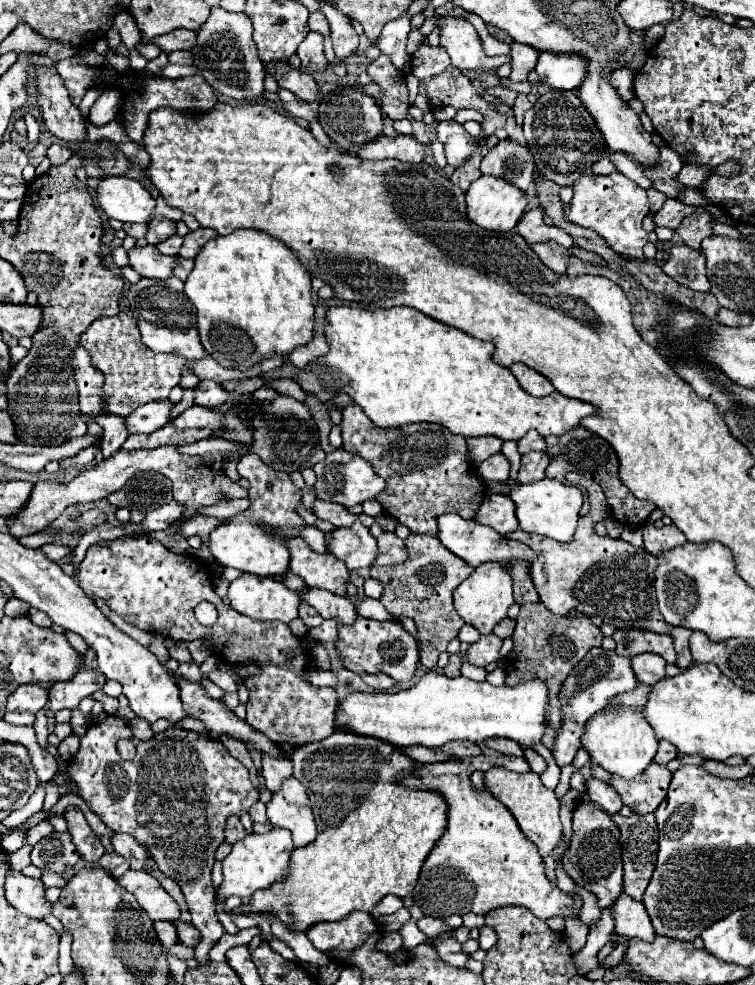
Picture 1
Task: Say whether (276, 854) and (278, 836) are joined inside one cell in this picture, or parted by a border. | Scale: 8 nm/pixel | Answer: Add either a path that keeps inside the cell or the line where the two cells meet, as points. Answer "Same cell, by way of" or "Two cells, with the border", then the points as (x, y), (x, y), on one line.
Same cell, by way of (279, 845)

